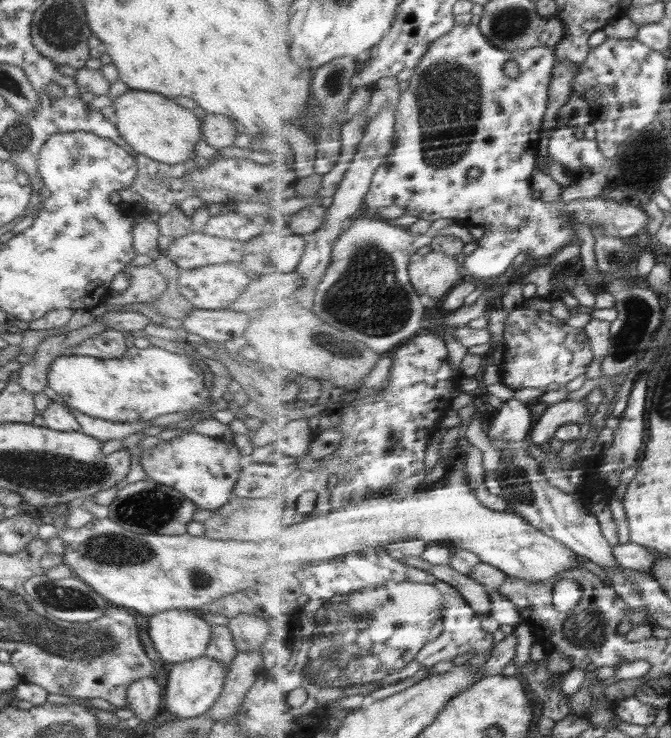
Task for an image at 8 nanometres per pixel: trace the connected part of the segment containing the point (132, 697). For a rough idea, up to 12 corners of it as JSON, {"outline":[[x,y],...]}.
{"outline":[[154,676],[128,687],[127,704],[140,720],[163,710],[162,686]]}

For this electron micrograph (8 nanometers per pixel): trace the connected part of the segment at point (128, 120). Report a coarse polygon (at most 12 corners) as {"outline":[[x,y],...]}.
{"outline":[[164,95],[113,100],[132,151],[164,164],[195,158],[202,121]]}

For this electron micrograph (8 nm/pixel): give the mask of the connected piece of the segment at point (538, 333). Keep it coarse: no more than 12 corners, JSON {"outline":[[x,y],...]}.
{"outline":[[512,310],[501,382],[566,388],[594,360],[586,330]]}

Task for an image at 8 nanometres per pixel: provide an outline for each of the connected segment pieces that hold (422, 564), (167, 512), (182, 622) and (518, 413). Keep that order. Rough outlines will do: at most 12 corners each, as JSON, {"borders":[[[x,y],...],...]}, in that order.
{"borders":[[[422,555],[403,558],[455,586],[480,615],[492,616],[485,584],[452,565],[434,564]],[[149,478],[125,484],[109,519],[136,534],[186,534],[197,506]],[[188,609],[154,614],[148,634],[162,660],[205,656],[211,626]],[[511,399],[493,421],[490,440],[530,439],[530,404]]]}

